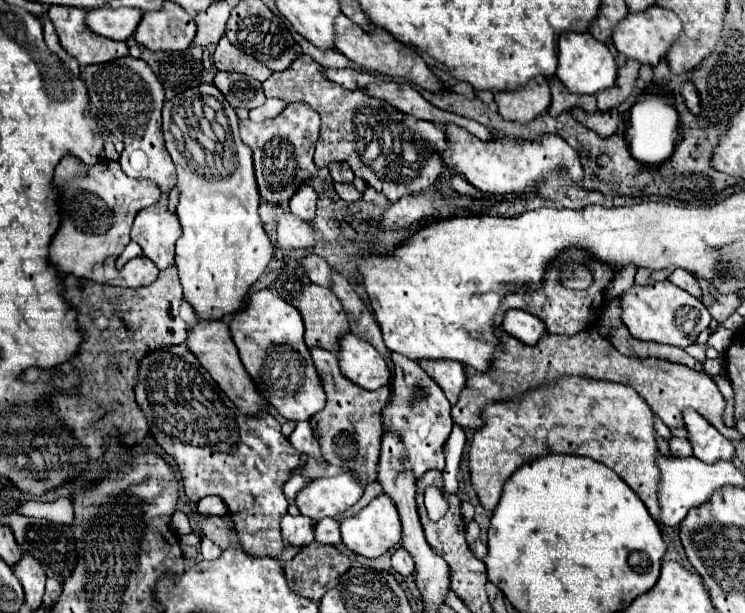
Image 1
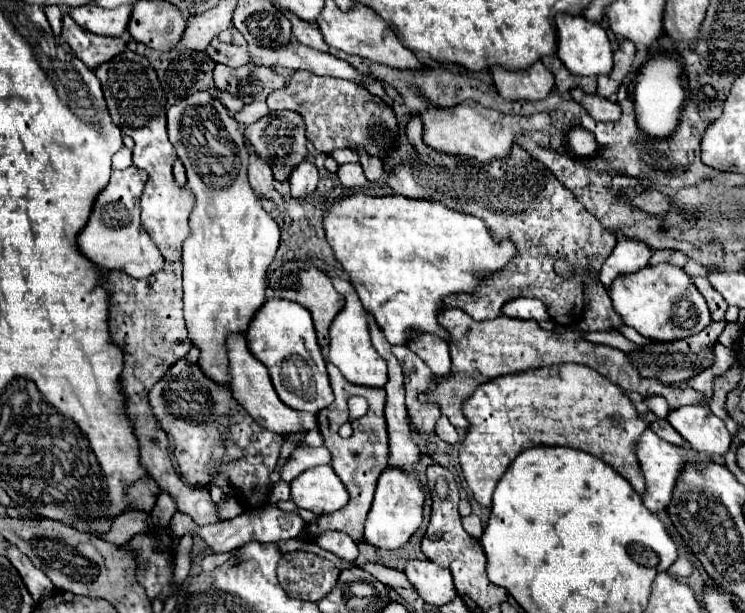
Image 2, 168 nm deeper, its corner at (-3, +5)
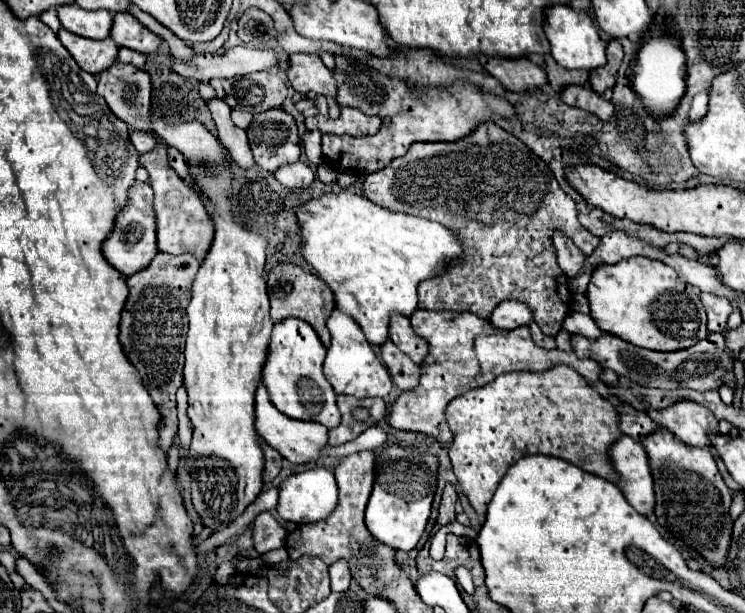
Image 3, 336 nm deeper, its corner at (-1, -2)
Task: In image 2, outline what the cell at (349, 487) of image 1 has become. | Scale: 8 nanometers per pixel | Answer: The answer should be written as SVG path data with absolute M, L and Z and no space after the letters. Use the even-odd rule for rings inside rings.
M318 465L290 483L292 501L316 515L334 513L348 501L348 491L330 465Z

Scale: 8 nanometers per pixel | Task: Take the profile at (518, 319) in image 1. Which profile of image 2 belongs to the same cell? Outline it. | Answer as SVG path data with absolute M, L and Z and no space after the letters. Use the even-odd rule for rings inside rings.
M518 297L518 299L510 299L504 307L502 313L508 317L516 317L516 319L534 319L538 323L548 323L548 311L546 307L534 299L534 297Z

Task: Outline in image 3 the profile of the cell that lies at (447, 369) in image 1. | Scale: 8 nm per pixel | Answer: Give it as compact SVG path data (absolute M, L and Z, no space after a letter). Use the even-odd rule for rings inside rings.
M402 314L390 316L390 340L402 352L406 352L416 364L422 364L424 358L428 356L428 342L414 332L410 320L406 316L402 316Z

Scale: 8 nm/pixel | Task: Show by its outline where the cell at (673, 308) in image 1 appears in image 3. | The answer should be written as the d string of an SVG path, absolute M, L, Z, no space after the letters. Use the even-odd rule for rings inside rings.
M638 256L614 266L600 266L592 272L586 296L590 302L590 316L604 332L640 348L662 352L682 350L708 334L706 312L698 298L698 290L682 282L674 268L660 260ZM654 308L662 312L654 314Z

